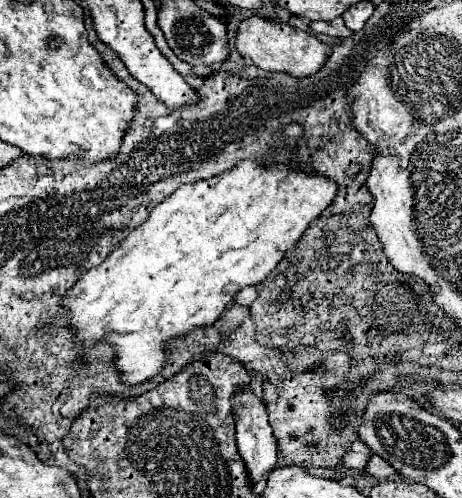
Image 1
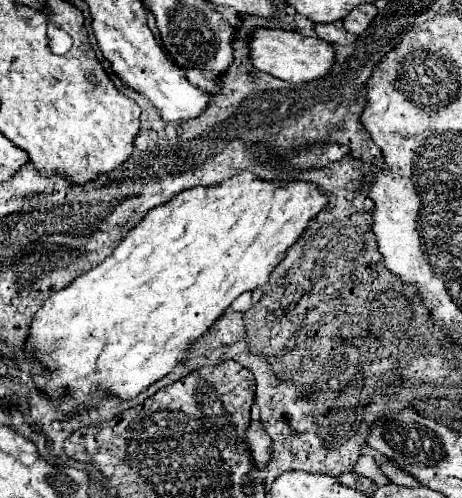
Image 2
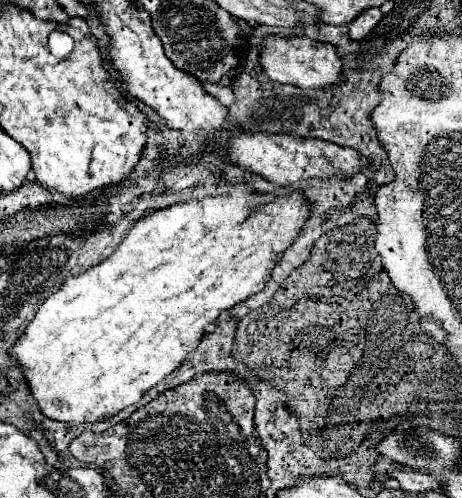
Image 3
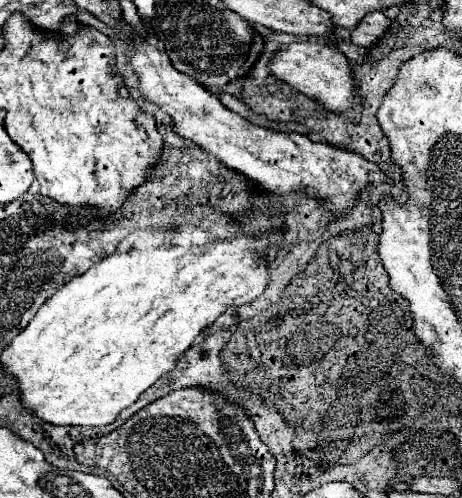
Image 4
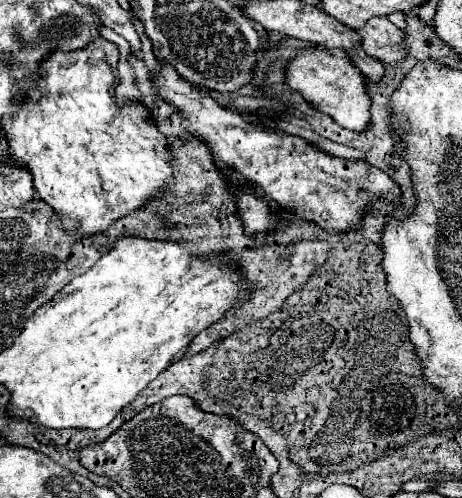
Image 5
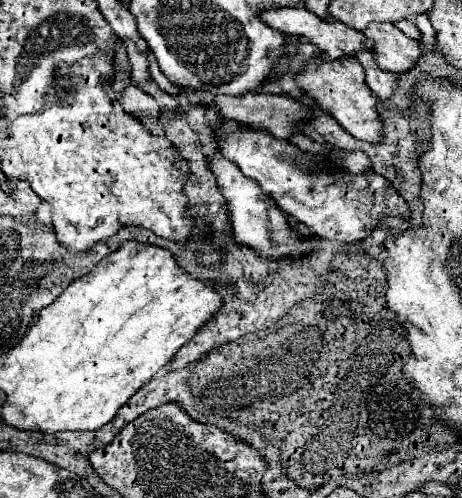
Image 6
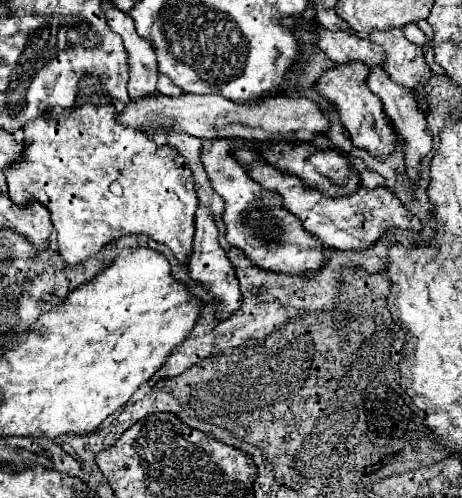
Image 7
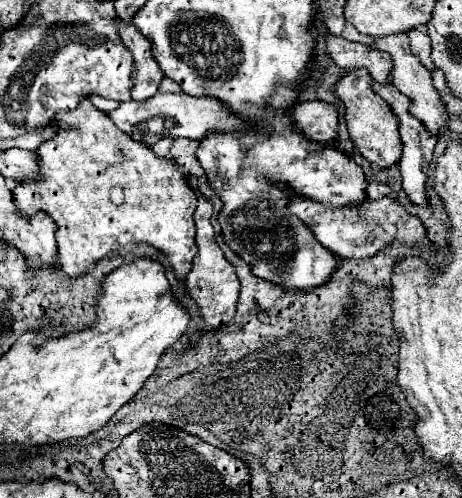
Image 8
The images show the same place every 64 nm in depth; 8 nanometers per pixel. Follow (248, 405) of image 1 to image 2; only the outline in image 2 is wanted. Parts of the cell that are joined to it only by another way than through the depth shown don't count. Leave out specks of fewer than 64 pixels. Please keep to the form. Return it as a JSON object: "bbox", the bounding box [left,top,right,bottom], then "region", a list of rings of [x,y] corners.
{"bbox":[246,414,272,470],"region":[[[256,414],[252,416],[246,428],[246,446],[248,446],[248,456],[256,462],[258,470],[268,466],[268,460],[272,458],[272,442],[268,440],[264,424],[260,424],[260,418]]]}

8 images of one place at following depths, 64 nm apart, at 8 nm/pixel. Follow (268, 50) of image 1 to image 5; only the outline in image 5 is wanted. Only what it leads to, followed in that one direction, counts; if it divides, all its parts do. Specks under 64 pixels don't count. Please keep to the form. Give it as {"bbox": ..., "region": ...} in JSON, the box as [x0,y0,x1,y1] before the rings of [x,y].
{"bbox":[284,48,370,132],"region":[[[302,48],[296,50],[296,56],[286,62],[284,68],[286,82],[290,88],[298,90],[314,108],[318,108],[324,114],[330,114],[340,126],[364,132],[368,126],[368,108],[370,98],[364,90],[364,76],[362,72],[350,62],[348,54],[344,50],[328,52],[326,48]]]}

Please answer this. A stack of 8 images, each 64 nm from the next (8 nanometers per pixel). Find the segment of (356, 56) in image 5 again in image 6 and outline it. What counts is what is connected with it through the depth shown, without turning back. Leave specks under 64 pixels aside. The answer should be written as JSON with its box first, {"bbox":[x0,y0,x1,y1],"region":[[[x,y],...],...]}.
{"bbox":[364,60,396,98],"region":[[[364,60],[364,70],[366,70],[366,84],[378,98],[388,98],[396,90],[396,76],[392,72],[384,72],[378,68],[378,64],[370,60]]]}

